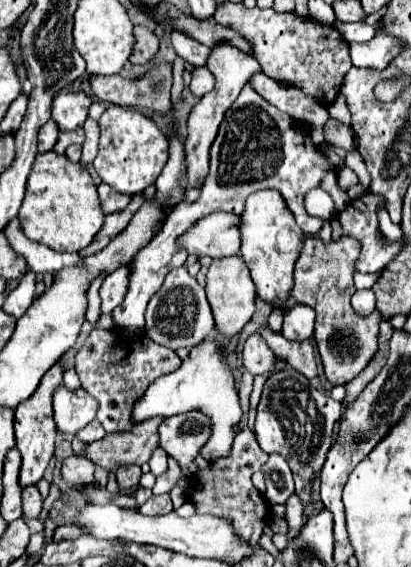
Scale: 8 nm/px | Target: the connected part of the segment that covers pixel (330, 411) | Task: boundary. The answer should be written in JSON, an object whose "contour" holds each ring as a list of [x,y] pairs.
{"contour":[[[292,366],[274,372],[264,384],[262,398],[256,410],[254,432],[264,452],[268,454],[278,452],[284,454],[284,458],[288,460],[294,474],[296,492],[304,504],[304,514],[316,514],[308,506],[308,482],[312,480],[312,470],[320,470],[326,460],[326,452],[332,440],[332,428],[338,418],[340,418],[340,402],[326,398],[318,390],[314,390],[312,398],[312,386],[308,384],[308,378],[298,370],[294,370]]]}

